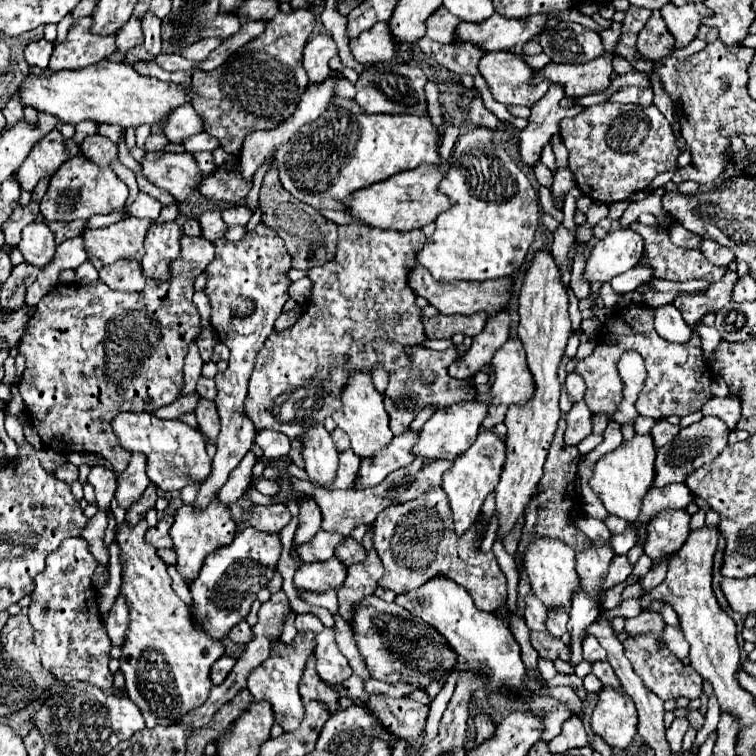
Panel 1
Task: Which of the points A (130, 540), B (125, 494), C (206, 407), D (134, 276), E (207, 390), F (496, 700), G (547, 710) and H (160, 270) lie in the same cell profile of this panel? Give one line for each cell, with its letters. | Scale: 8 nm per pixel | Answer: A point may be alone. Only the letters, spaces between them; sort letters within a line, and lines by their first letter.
A
B
C
D
E
F G
H

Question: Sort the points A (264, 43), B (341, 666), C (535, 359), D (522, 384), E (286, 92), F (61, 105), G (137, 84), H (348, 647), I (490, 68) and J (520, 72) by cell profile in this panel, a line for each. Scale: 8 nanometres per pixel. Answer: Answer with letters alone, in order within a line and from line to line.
A E
B
C
D
F G
H
I J

